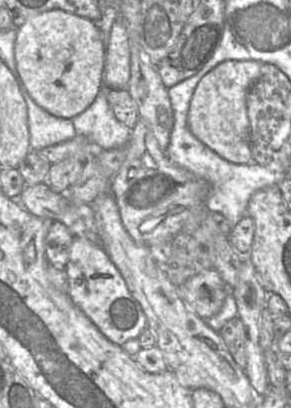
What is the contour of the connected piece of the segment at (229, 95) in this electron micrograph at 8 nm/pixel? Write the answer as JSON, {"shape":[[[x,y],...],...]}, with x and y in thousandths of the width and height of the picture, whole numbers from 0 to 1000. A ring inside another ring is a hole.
{"shape":[[[777,147],[753,154],[684,199],[653,248],[643,289],[653,321],[797,400],[849,402],[869,395],[845,238],[866,206],[890,191],[904,157],[880,147]]]}

